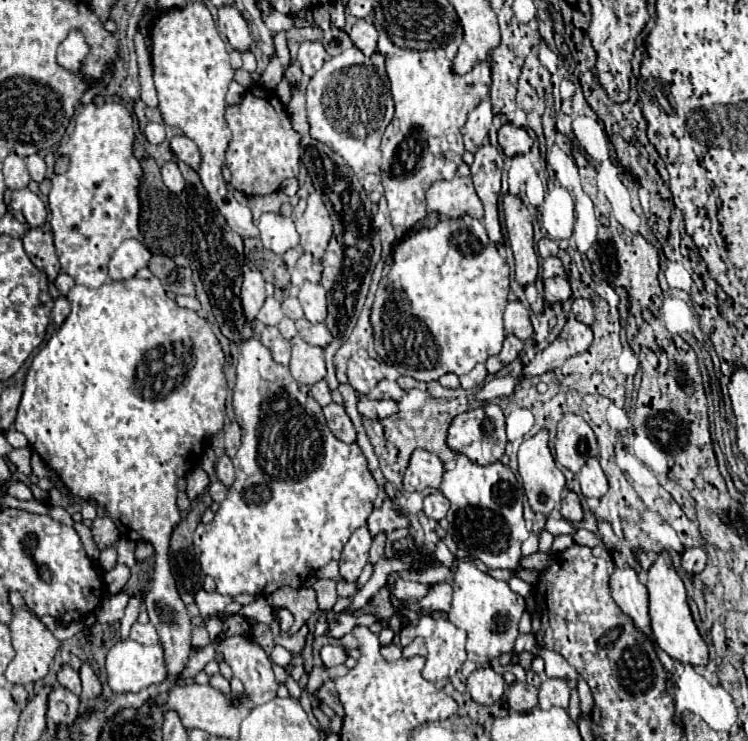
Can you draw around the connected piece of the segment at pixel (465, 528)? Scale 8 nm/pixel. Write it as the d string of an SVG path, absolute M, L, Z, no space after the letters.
M456 455L456 467L452 471L446 471L440 485L442 495L450 501L450 511L446 515L448 519L448 533L452 535L454 543L468 551L472 557L478 557L488 569L516 569L520 563L520 545L528 539L528 529L524 525L522 517L522 499L524 489L518 487L518 481L510 467L502 465L500 461L490 465L476 465L466 455Z

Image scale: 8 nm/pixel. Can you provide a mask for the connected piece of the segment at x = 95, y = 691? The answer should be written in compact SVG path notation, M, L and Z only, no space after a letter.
M82 663L82 667L80 667L80 679L82 679L82 699L92 699L92 697L98 697L100 695L100 691L102 691L102 687L100 687L100 681L98 681L98 677L94 675L94 671L92 671L92 667L88 665L88 663Z

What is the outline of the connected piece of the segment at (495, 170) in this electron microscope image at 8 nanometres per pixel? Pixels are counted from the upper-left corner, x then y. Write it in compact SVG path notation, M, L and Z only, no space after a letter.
M484 145L476 151L474 163L470 165L472 181L480 201L484 203L484 227L494 243L502 243L500 221L498 221L498 193L502 177L502 157L492 145Z

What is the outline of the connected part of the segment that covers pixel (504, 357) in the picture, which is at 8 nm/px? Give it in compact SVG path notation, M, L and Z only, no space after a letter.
M508 335L504 339L504 347L502 347L498 359L502 361L502 365L508 365L508 363L512 363L520 355L520 351L522 351L522 341L516 339L514 335Z

